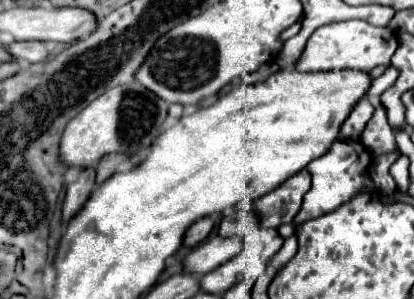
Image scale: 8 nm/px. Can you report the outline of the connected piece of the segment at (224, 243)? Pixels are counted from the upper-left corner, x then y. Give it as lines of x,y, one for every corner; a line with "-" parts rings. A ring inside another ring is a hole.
215,236
211,240
205,240
199,244
187,258
185,258
185,270
189,272
199,272
207,274
219,264
231,260
231,256
237,256
243,250
243,238
233,236
233,238
223,238

